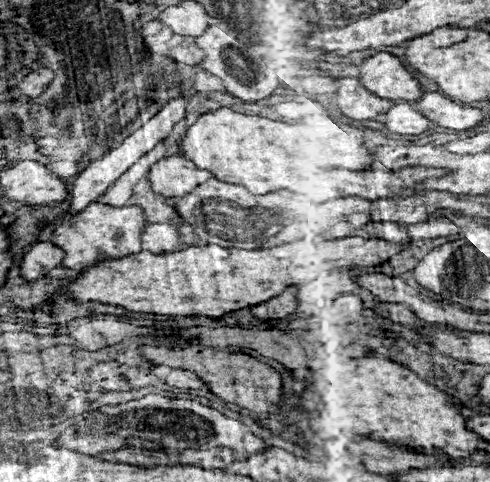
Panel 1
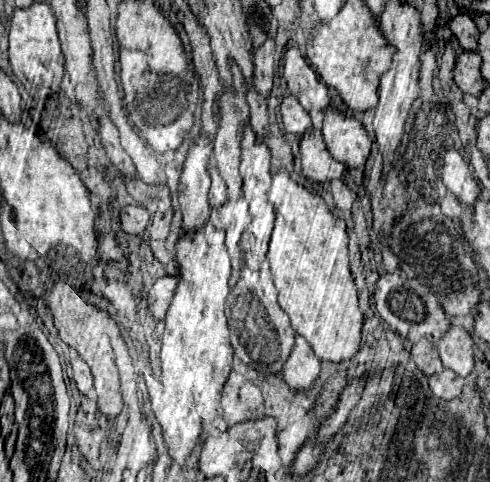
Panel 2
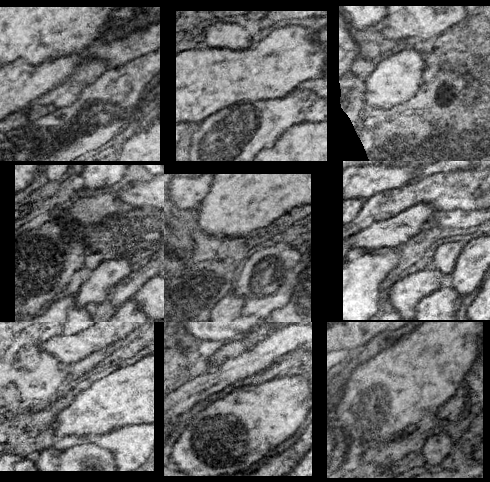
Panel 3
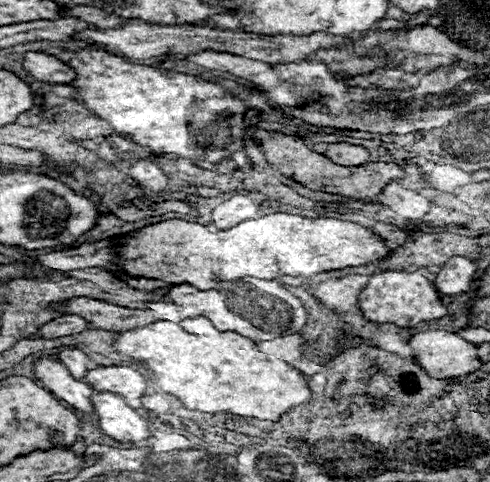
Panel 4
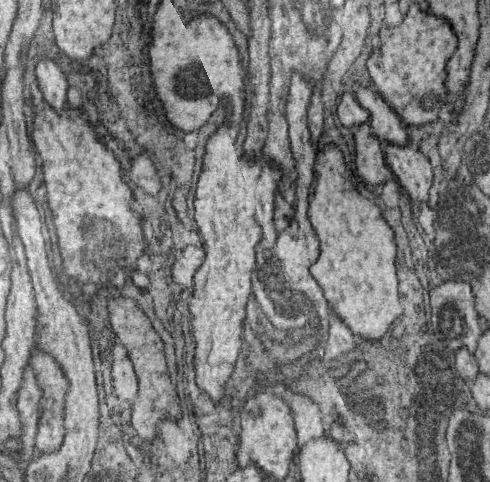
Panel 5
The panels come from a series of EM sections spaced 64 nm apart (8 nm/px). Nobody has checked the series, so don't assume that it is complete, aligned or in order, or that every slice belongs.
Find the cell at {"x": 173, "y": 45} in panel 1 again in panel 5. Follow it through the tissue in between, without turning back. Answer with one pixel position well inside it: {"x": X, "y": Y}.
{"x": 465, "y": 364}

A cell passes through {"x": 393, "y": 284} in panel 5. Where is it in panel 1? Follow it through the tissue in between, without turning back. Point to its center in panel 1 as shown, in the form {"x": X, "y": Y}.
{"x": 266, "y": 156}

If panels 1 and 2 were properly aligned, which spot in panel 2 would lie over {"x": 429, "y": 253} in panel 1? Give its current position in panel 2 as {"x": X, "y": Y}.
{"x": 187, "y": 135}

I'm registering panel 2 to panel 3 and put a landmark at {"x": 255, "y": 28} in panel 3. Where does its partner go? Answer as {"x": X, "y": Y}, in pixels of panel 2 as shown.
{"x": 159, "y": 267}

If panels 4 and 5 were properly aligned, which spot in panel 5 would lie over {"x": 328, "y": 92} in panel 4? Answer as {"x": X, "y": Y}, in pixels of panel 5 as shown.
{"x": 66, "y": 355}

